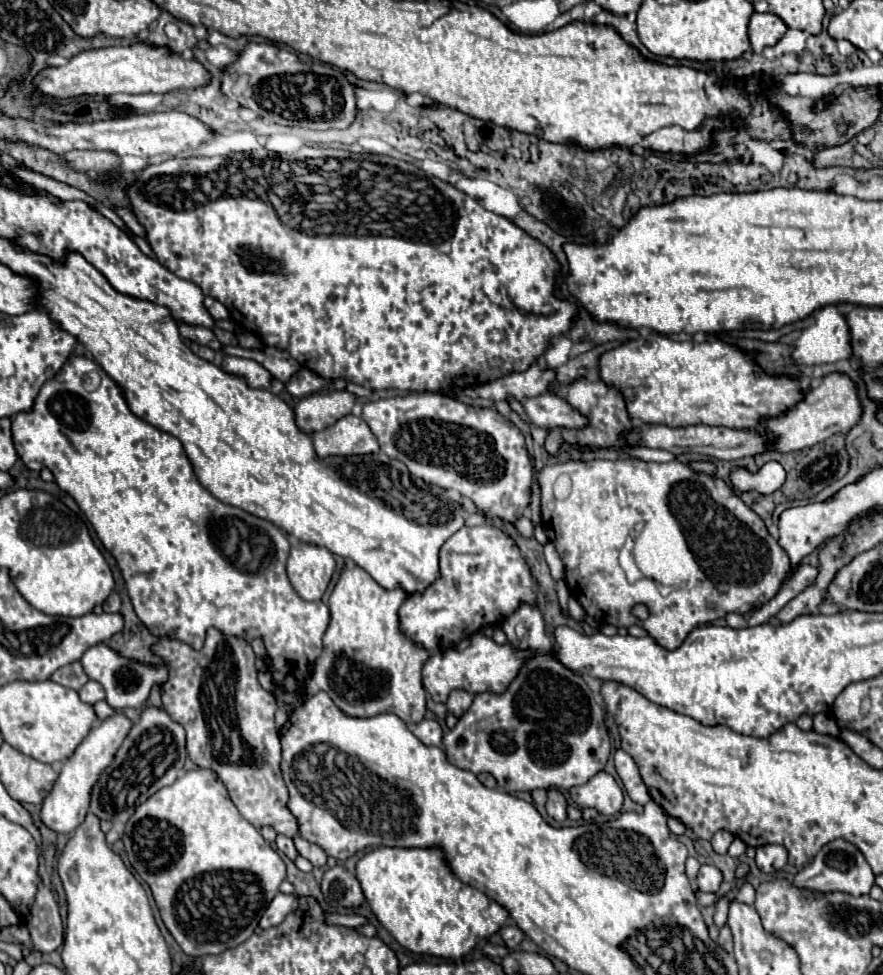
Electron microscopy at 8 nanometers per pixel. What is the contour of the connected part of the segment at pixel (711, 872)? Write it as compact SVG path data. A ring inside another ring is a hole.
M702 864L700 866L700 872L698 872L698 888L702 892L716 892L718 886L722 884L722 874L716 866L710 866L710 864Z

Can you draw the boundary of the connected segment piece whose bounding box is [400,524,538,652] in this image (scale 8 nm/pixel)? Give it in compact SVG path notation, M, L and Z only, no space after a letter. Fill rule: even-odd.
M484 524L484 526L472 526L472 528L468 528L468 526L462 526L462 528L460 528L460 530L456 532L456 534L452 534L452 536L450 536L450 538L448 538L448 540L446 540L446 542L442 544L442 548L440 548L440 554L438 554L438 556L440 556L440 576L438 576L438 578L436 578L436 580L434 580L434 582L432 582L432 584L430 584L430 586L428 586L426 590L424 590L424 592L414 592L414 594L412 594L410 598L406 598L406 602L404 602L402 606L400 606L400 626L402 626L402 630L404 630L404 632L406 632L406 634L408 634L408 636L410 636L412 640L414 640L414 642L418 642L418 644L422 644L422 646L426 646L426 648L428 648L430 652L436 652L438 648L440 648L440 650L444 650L444 648L450 648L452 644L456 644L456 642L460 642L460 640L462 640L462 638L466 638L468 634L472 636L473 634L477 633L480 629L486 628L487 624L489 625L492 624L489 623L490 618L492 619L492 621L496 621L496 623L494 624L497 624L497 617L499 617L500 614L503 617L510 616L510 614L512 614L512 612L514 612L514 610L516 610L516 608L520 606L520 602L538 602L538 592L534 592L534 580L532 580L532 574L530 574L530 568L528 568L528 564L526 564L526 562L524 562L524 558L520 556L520 550L518 550L518 546L514 544L514 540L512 540L512 538L508 538L508 536L506 536L506 534L504 534L504 532L500 530L500 528L494 528L494 526L486 526L486 524Z

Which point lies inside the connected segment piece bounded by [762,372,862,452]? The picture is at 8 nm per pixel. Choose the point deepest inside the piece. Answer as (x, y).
(832, 407)

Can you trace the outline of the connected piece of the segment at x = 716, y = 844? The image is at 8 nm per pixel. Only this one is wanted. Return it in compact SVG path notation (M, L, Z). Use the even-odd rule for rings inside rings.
M718 830L712 838L712 848L718 852L718 854L726 854L728 852L728 846L732 844L734 840L734 834L730 834L728 830Z

